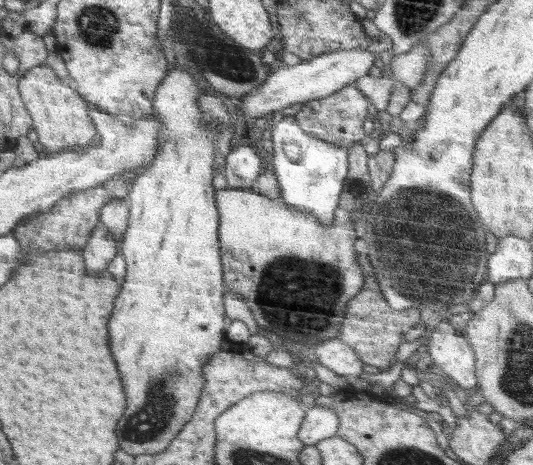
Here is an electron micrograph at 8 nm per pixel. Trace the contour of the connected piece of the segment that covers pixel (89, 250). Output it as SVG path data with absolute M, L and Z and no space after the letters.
M102 223L96 226L94 232L90 234L86 246L82 249L86 270L90 270L92 275L106 269L118 255L116 240L108 227Z

